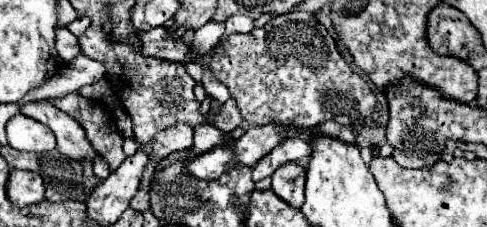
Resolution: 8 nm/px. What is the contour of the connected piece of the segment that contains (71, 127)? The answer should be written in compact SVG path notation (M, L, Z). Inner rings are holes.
M35 101L21 107L21 113L47 125L55 139L57 139L57 151L65 157L71 157L73 161L95 161L97 153L93 151L91 143L87 141L87 135L83 133L83 127L71 119L67 113L59 111L49 101Z

